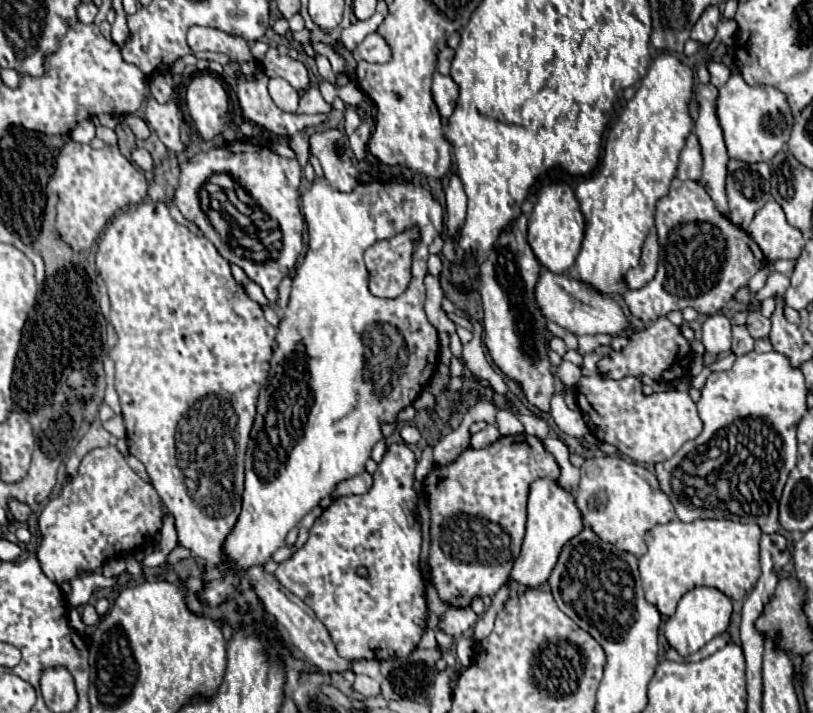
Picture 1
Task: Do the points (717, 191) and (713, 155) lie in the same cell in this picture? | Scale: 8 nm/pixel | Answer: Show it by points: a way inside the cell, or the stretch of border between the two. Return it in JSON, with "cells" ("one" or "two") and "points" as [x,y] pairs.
{"cells":"one","points":[[714,173]]}

